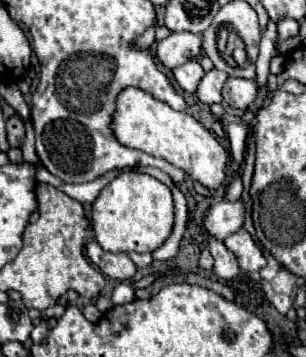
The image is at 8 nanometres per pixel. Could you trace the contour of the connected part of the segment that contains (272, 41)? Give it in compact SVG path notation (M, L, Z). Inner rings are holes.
M269 20L267 28L261 32L261 52L259 52L259 58L257 58L257 78L255 78L257 86L267 84L271 58L279 56L277 42L279 42L279 38L277 38L277 24L273 20Z

